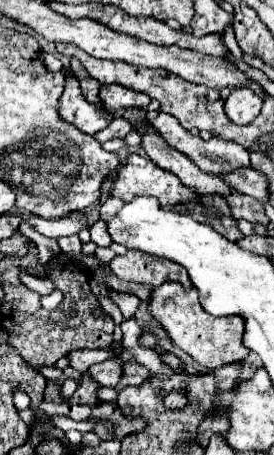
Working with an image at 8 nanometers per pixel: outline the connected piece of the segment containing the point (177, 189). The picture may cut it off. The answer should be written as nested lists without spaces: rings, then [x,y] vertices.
[[[130,154],[118,170],[112,196],[130,202],[132,198],[142,194],[158,198],[166,208],[200,198],[194,190],[182,186],[182,182],[168,170],[158,168],[152,160],[144,156]]]

